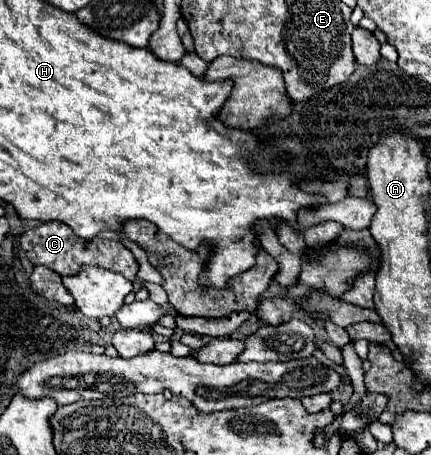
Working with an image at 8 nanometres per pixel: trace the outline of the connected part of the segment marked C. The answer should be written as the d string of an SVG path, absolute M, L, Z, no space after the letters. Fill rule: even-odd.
M46 222L40 224L38 228L32 228L28 232L24 232L20 236L20 244L22 250L26 252L28 260L36 266L42 264L46 268L52 268L54 272L58 272L60 276L66 274L74 274L78 272L78 268L82 268L84 264L92 264L92 266L100 266L112 272L122 274L128 280L136 280L136 272L138 272L138 262L134 258L134 254L122 246L122 242L118 238L106 238L106 236L96 236L94 240L84 240L80 236L76 236L64 222Z

